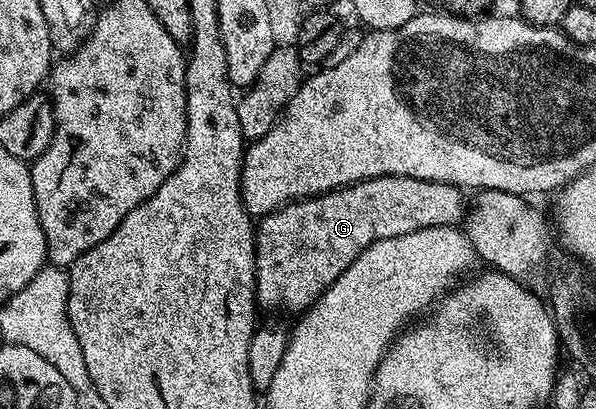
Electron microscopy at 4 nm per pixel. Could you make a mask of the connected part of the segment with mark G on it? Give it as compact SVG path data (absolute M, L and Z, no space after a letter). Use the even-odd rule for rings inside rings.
M389 175L388 177L365 179L355 185L346 185L343 189L335 189L331 193L322 193L320 197L307 197L303 201L292 201L290 205L282 205L277 211L262 218L255 230L255 296L258 304L262 308L264 305L267 309L284 309L287 313L295 313L294 315L302 314L310 309L315 300L339 278L341 271L345 271L345 267L349 267L349 263L353 263L353 259L357 259L357 255L361 255L361 251L365 251L365 247L369 247L381 239L393 239L393 235L409 235L409 231L421 231L425 227L458 226L465 217L463 197L465 197L464 190L460 189L458 185L413 179L405 175Z

